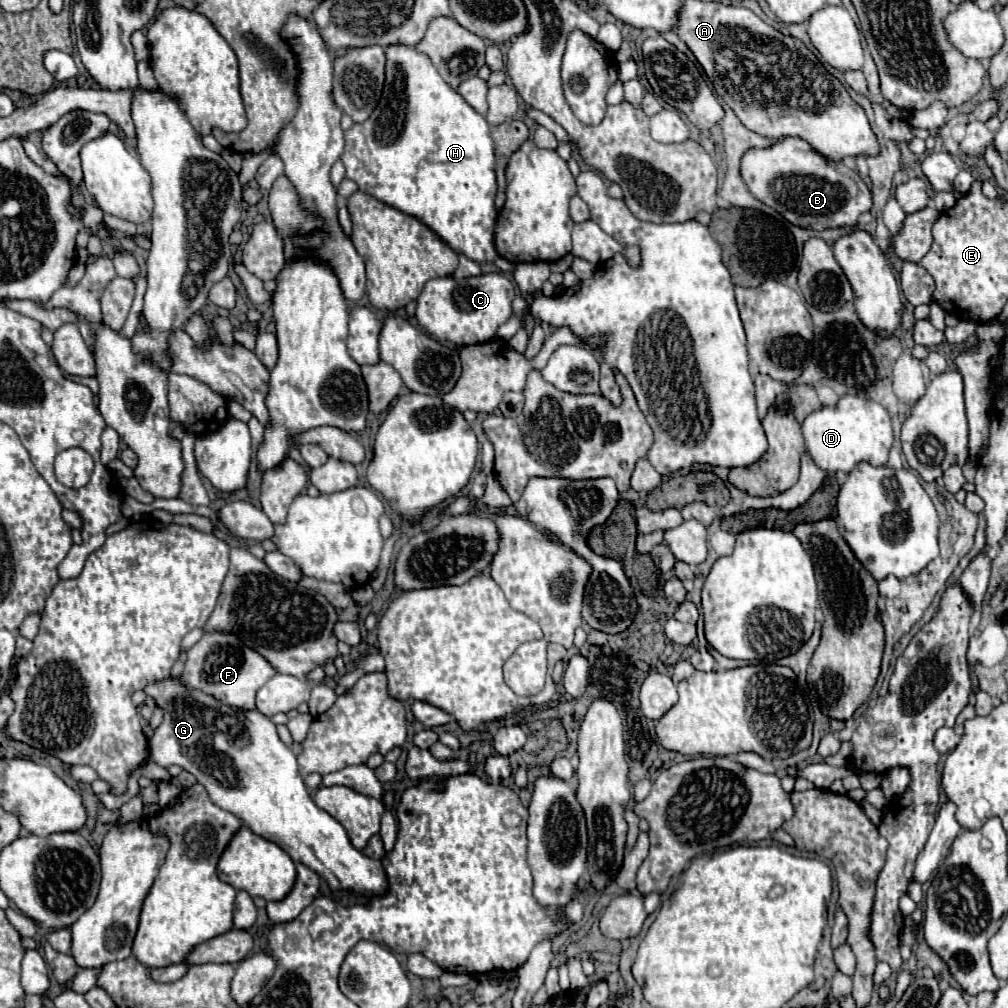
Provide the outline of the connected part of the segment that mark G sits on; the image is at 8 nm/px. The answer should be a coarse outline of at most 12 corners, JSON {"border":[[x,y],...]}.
{"border":[[181,678],[153,762],[333,890],[385,892],[381,860],[315,806],[271,718]]}

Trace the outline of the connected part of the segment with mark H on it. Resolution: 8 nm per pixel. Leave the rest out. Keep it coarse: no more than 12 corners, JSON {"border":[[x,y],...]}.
{"border":[[415,46],[345,132],[347,178],[495,260],[485,116]]}

